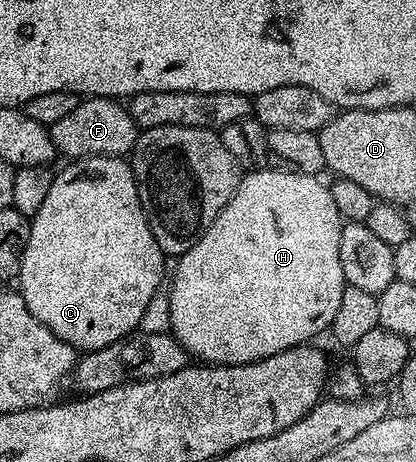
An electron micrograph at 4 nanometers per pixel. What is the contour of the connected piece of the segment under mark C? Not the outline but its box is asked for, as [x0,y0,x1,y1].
[17,156,165,354]

